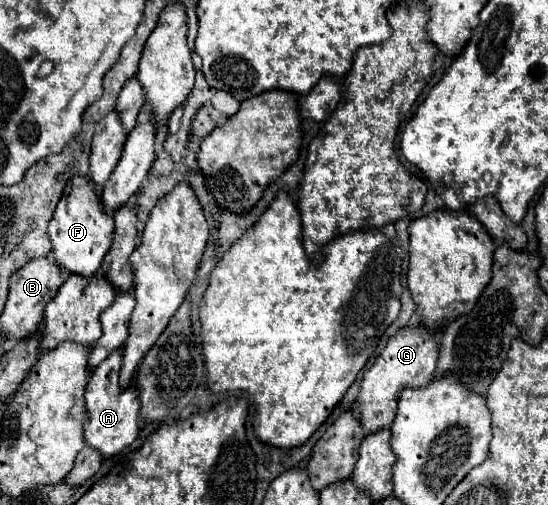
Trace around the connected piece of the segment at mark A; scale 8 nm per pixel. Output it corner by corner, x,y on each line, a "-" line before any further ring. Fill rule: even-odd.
122,350
112,352
90,376
86,386
86,424
84,424
84,440
90,448
98,450
102,458
112,458
126,450
138,438
138,396
134,396
134,382
130,388
120,390
118,386
118,368
122,362

